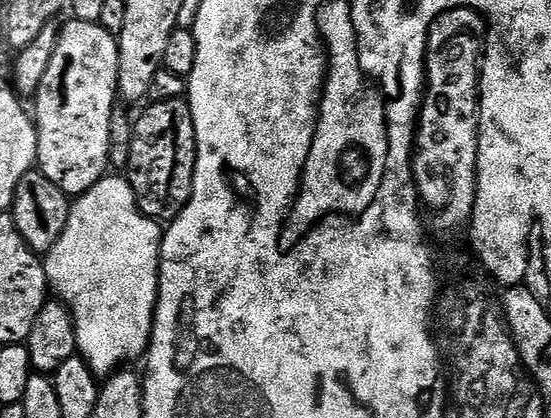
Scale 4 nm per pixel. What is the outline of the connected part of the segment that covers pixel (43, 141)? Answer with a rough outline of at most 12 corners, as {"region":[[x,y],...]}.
{"region":[[72,18],[34,96],[36,164],[81,196],[109,171],[115,35]]}

